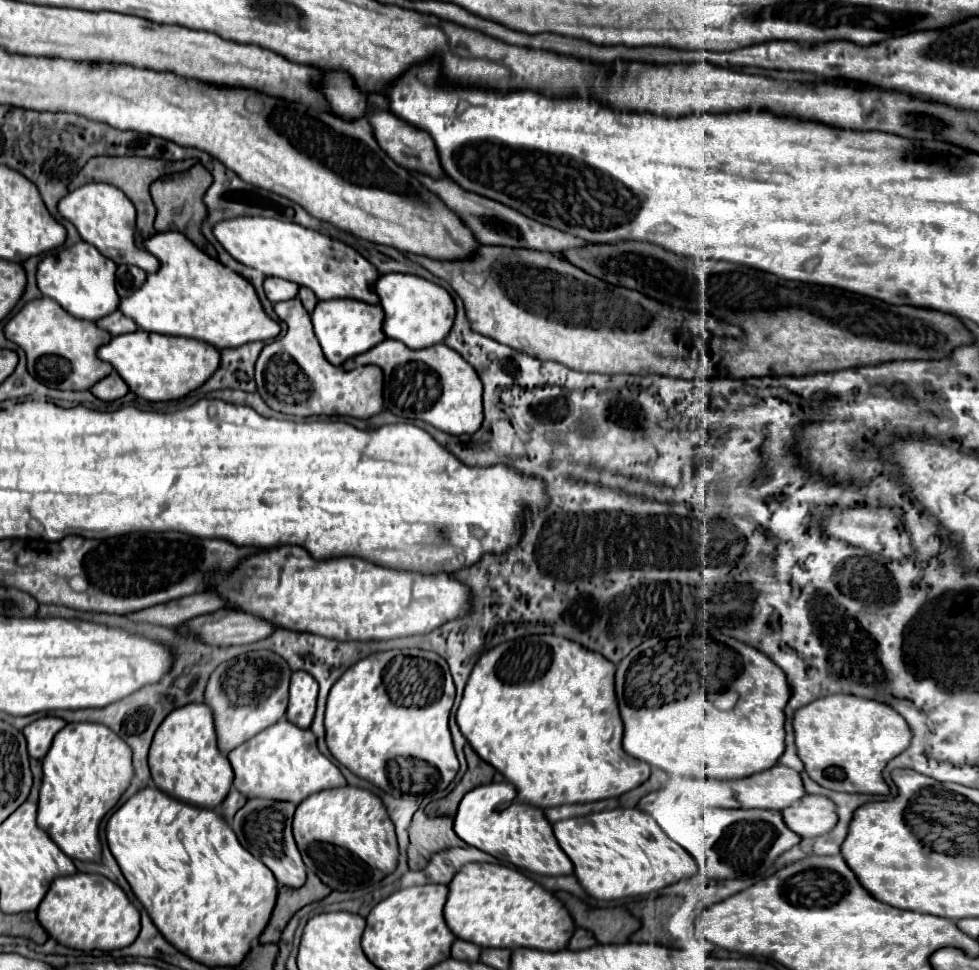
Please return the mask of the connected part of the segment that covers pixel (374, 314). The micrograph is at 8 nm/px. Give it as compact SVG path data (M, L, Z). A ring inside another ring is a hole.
M348 298L318 302L312 312L314 334L322 346L326 360L334 366L340 366L344 360L354 358L354 356L370 350L378 342L382 342L386 338L382 332L382 320L384 320L384 312L380 306L366 304L360 300L348 300Z

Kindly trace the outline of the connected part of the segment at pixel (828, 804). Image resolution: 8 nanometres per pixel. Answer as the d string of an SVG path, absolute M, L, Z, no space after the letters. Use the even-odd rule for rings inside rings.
M806 794L800 802L794 802L784 812L784 822L788 822L790 830L796 830L802 838L822 836L830 832L836 822L836 806L830 798L818 794Z

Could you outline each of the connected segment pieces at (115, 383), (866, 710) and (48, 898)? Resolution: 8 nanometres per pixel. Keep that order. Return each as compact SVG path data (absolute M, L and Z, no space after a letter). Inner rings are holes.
M112 372L106 378L102 378L100 382L96 382L96 386L92 386L90 392L100 400L118 400L128 392L128 386L116 372Z
M830 694L796 710L794 734L798 756L814 782L836 792L882 796L890 792L882 778L884 766L906 750L912 738L910 726L892 706L850 694Z
M76 872L72 876L58 876L50 884L44 900L38 906L38 920L46 928L46 932L56 938L60 944L78 948L78 950L116 950L126 948L134 942L140 932L140 912L132 906L124 890L100 874L82 874Z

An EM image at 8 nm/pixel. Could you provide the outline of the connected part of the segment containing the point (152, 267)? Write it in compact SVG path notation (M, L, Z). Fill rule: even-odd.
M102 182L84 184L84 186L76 188L74 192L66 194L58 202L58 212L62 218L70 220L76 226L82 240L96 246L103 256L112 259L117 265L134 265L142 268L148 274L158 270L160 262L150 252L140 250L134 244L136 210L120 188L116 188L112 184L102 184Z

